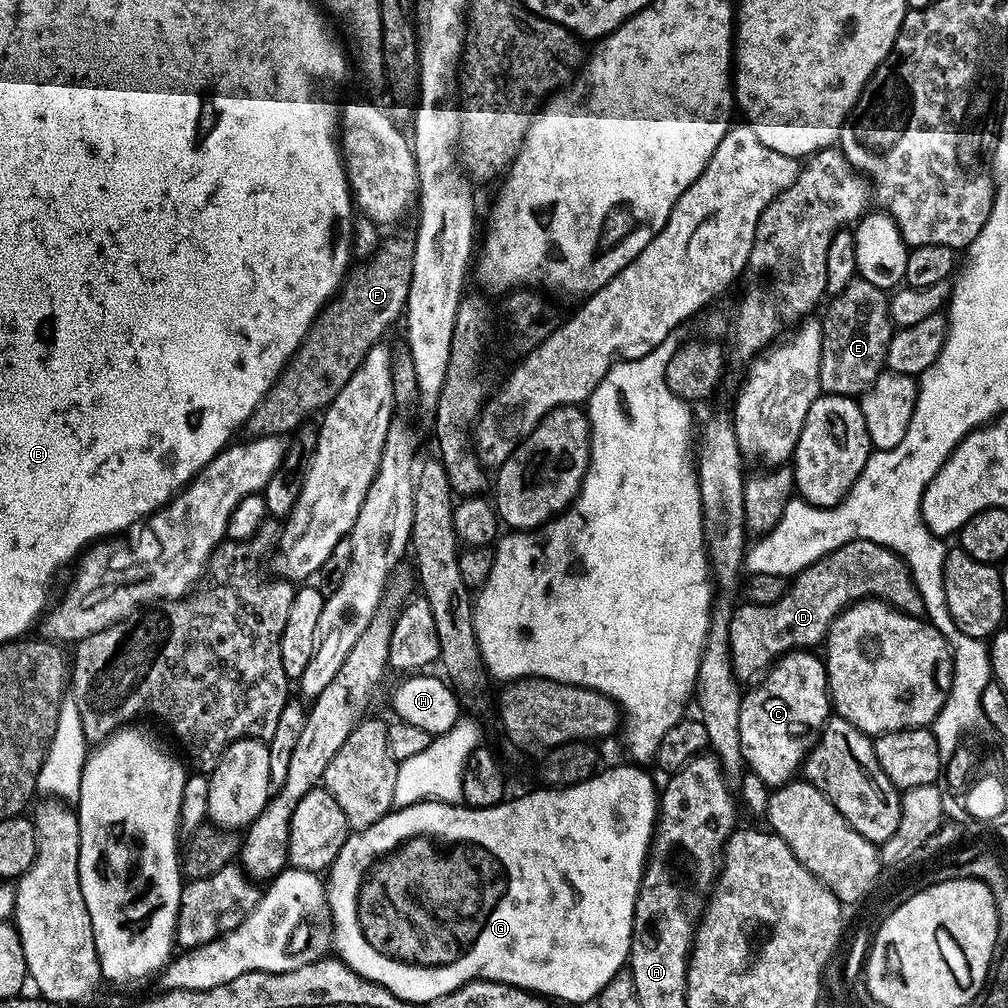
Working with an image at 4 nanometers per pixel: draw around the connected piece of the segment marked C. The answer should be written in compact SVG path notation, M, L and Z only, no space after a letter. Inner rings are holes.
M815 651L787 652L764 673L759 682L753 683L749 688L752 689L749 692L745 691L740 697L740 713L738 714L738 734L744 763L751 772L758 774L762 782L769 786L789 783L801 771L803 762L808 757L808 751L814 747L821 728L830 719L828 669Z

